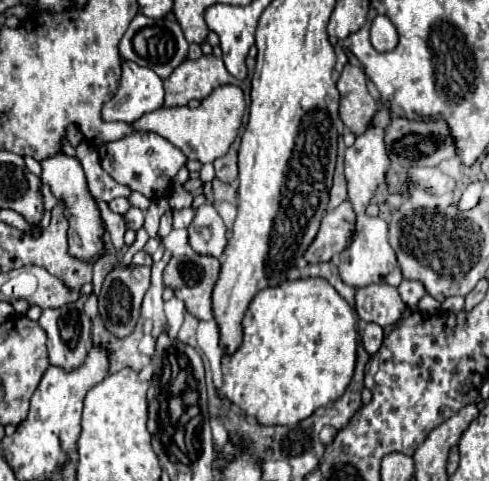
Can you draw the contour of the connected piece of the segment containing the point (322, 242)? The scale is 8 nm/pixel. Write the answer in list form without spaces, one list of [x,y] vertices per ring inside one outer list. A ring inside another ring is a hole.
[[[347,199],[337,209],[327,211],[305,257],[309,261],[331,261],[351,245],[351,233],[355,233],[355,209],[351,209],[351,201]]]

